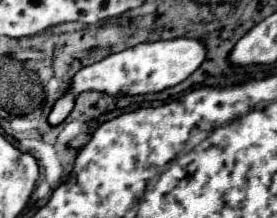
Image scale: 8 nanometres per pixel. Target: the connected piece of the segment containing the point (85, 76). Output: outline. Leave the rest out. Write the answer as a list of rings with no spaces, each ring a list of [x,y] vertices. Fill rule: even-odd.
[[[168,39],[154,43],[140,43],[136,47],[124,49],[120,53],[108,55],[106,59],[88,65],[78,71],[78,93],[94,89],[112,97],[124,95],[146,95],[158,93],[168,87],[182,83],[188,75],[192,75],[200,63],[206,59],[206,49],[198,39]]]

